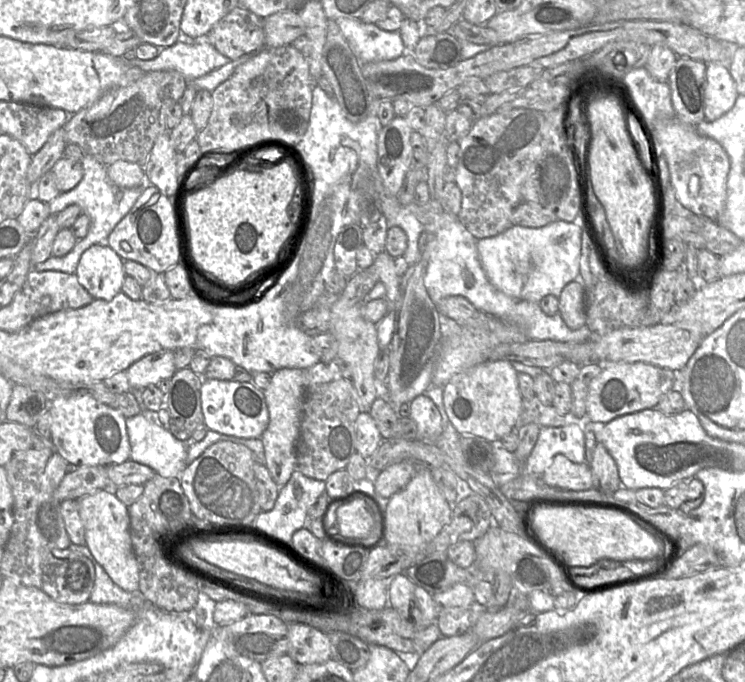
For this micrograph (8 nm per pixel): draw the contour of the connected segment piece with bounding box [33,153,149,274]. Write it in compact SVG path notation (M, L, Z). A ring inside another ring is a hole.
M89 154L83 155L81 159L83 166L83 178L73 189L61 192L59 196L48 202L50 216L56 214L66 207L77 204L90 218L90 226L87 235L83 239L77 240L73 249L62 257L51 256L46 261L34 266L36 271L61 271L68 274L76 274L76 269L81 255L90 246L99 244L108 246L108 236L114 227L121 221L121 219L130 211L136 200L139 198L144 188L149 186L146 182L134 188L122 188L115 185L107 175L107 166L98 161L95 157Z

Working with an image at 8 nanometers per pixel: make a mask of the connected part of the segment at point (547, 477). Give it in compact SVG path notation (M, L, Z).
M557 454L541 478L544 482L556 488L566 490L588 490L595 488L589 463L574 463L564 454Z

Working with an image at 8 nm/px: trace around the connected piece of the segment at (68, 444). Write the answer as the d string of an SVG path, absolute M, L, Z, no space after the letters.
M91 395L58 398L50 403L51 440L71 467L109 466L131 459L126 417Z

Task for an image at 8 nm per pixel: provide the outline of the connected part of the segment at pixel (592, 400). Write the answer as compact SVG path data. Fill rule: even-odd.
M645 362L607 363L589 387L586 400L586 419L607 423L616 417L654 408L663 395L677 388L677 373Z

